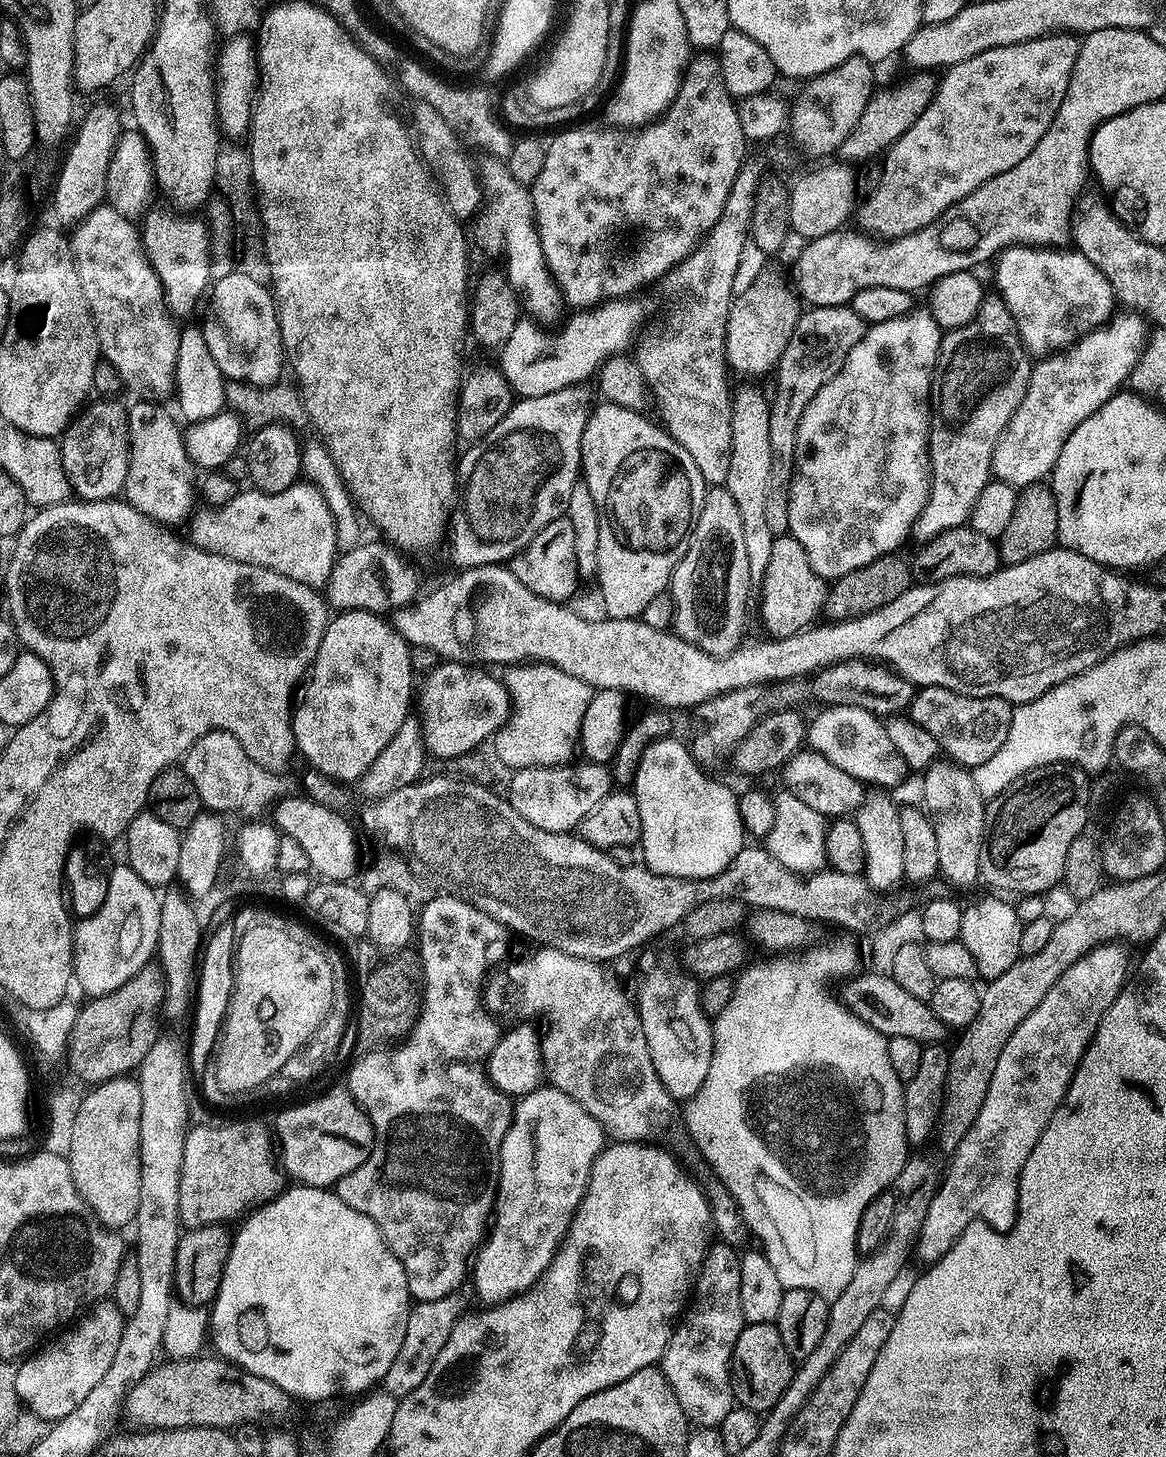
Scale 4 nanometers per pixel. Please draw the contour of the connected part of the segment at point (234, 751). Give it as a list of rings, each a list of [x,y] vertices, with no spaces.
[[[208,732],[198,738],[198,742],[194,742],[182,757],[182,771],[190,778],[190,782],[194,782],[194,790],[198,790],[201,805],[213,813],[225,814],[249,803],[247,790],[251,763],[252,759],[246,750],[242,750],[242,742],[238,742],[234,734]]]

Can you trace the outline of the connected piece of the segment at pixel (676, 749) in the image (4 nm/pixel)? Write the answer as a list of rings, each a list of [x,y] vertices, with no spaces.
[[[672,739],[656,740],[650,746],[646,746],[646,750],[636,767],[636,777],[632,779],[630,785],[630,791],[636,798],[638,814],[642,818],[642,834],[640,835],[639,845],[644,849],[643,863],[650,871],[657,872],[663,876],[673,876],[674,878],[714,878],[714,874],[722,874],[722,870],[726,870],[726,866],[730,866],[730,862],[734,862],[734,858],[738,858],[738,854],[746,846],[746,833],[742,822],[742,814],[740,813],[740,802],[737,793],[732,793],[726,785],[719,784],[718,781],[711,780],[708,777],[711,775],[693,758],[692,749],[685,741],[683,744],[680,740]]]

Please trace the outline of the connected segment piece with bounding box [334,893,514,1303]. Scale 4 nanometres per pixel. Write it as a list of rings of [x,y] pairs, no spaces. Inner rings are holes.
[[[441,893],[436,894],[433,900],[426,901],[424,909],[419,909],[418,927],[414,937],[415,943],[417,945],[420,943],[420,946],[418,945],[418,961],[422,973],[422,999],[419,1001],[416,1018],[406,1035],[400,1040],[397,1050],[393,1051],[390,1056],[363,1054],[359,1057],[360,1060],[353,1059],[351,1061],[351,1064],[353,1063],[352,1069],[348,1072],[346,1091],[356,1099],[360,1109],[370,1118],[374,1130],[374,1142],[366,1162],[362,1162],[362,1166],[358,1166],[358,1170],[346,1174],[346,1178],[338,1181],[334,1185],[334,1191],[338,1198],[342,1198],[342,1202],[346,1202],[346,1206],[350,1206],[350,1210],[358,1210],[358,1214],[366,1214],[366,1218],[370,1218],[370,1222],[374,1222],[374,1226],[378,1226],[386,1246],[390,1246],[394,1258],[398,1258],[398,1262],[402,1262],[402,1270],[406,1270],[408,1295],[416,1302],[433,1302],[435,1299],[446,1298],[458,1293],[460,1283],[466,1280],[469,1275],[470,1257],[477,1251],[481,1241],[485,1239],[490,1217],[496,1207],[496,1182],[500,1175],[500,1147],[506,1131],[512,1125],[514,1104],[511,1097],[493,1087],[487,1078],[485,1061],[500,1040],[502,1028],[496,1025],[495,1018],[484,1009],[483,1002],[476,995],[480,992],[480,979],[483,978],[484,971],[488,968],[486,960],[492,960],[496,956],[496,940],[509,939],[509,936],[510,933],[504,925],[496,923],[489,916],[484,916],[472,905],[464,904],[456,896]]]

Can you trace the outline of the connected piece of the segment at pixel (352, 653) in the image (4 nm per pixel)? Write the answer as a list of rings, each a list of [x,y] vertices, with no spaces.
[[[337,611],[328,621],[322,634],[322,646],[318,646],[318,654],[312,659],[312,667],[306,673],[290,712],[296,752],[304,755],[312,763],[309,765],[323,776],[337,782],[359,781],[378,754],[386,749],[386,744],[398,733],[403,720],[410,716],[408,707],[412,704],[412,698],[414,702],[412,680],[411,647],[395,624],[375,612]]]

